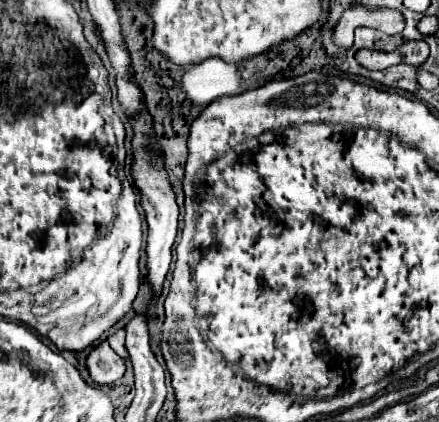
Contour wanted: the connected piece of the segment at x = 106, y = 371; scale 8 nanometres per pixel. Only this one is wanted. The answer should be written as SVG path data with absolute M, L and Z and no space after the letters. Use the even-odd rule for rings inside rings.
M102 340L98 346L92 348L86 360L90 378L96 384L112 384L124 376L124 360L110 348L108 340Z

